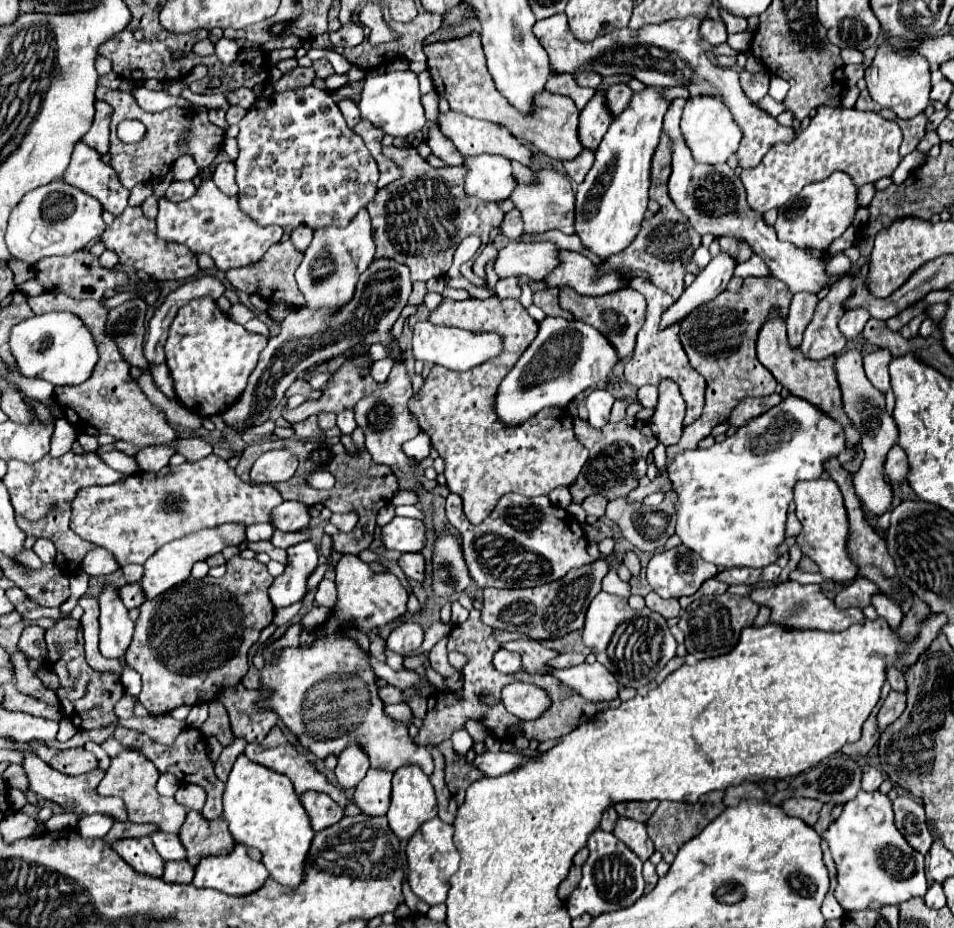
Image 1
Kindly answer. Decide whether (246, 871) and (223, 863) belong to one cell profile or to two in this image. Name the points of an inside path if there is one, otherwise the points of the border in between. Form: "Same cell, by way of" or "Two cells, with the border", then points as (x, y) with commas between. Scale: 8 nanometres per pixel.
Same cell, by way of (235, 873)

